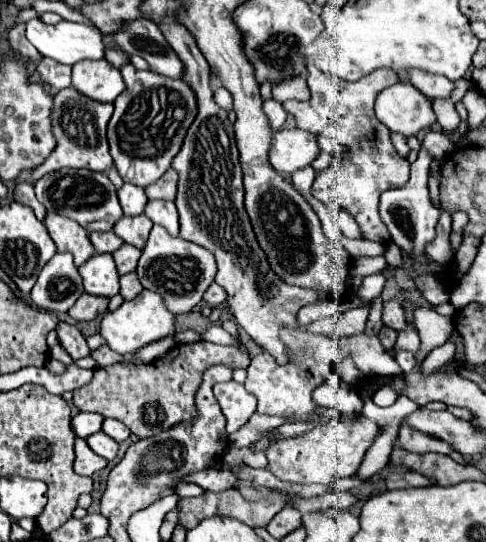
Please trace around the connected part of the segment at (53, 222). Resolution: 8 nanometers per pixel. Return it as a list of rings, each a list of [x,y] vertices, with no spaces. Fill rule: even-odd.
[[[49,212],[43,222],[57,246],[57,252],[71,252],[75,256],[75,266],[81,266],[93,256],[93,244],[89,240],[89,234],[75,220]]]

